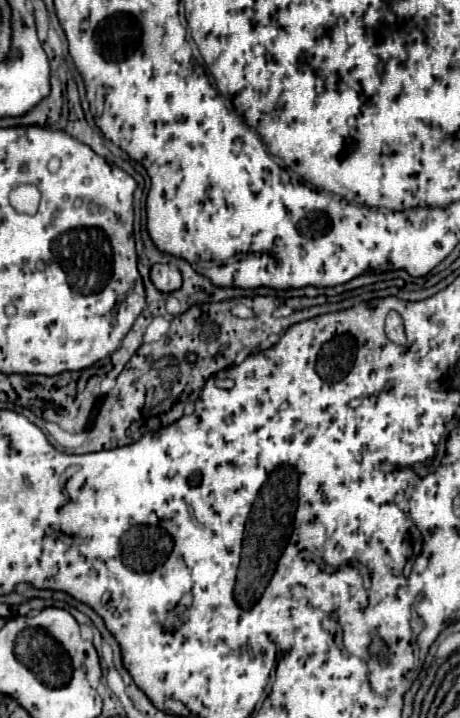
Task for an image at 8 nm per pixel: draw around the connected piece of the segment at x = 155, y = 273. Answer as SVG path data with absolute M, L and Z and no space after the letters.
M154 264L150 278L156 284L156 288L160 288L160 292L166 292L166 294L170 294L182 286L180 272L172 270L168 264Z

